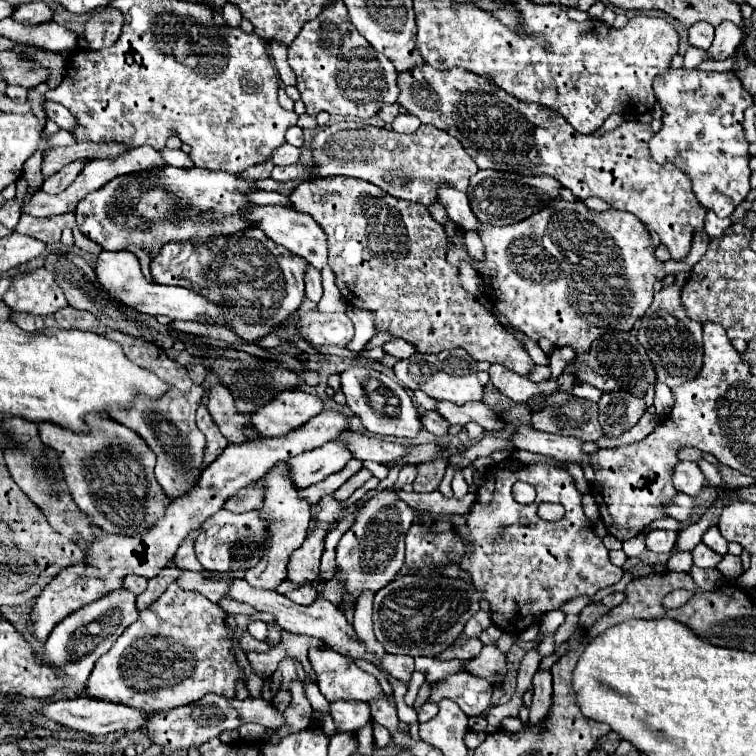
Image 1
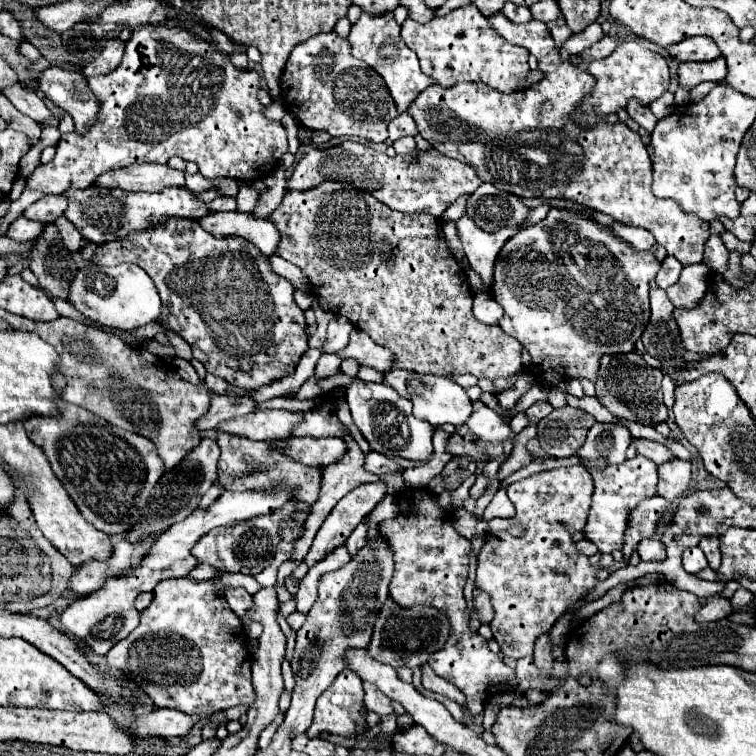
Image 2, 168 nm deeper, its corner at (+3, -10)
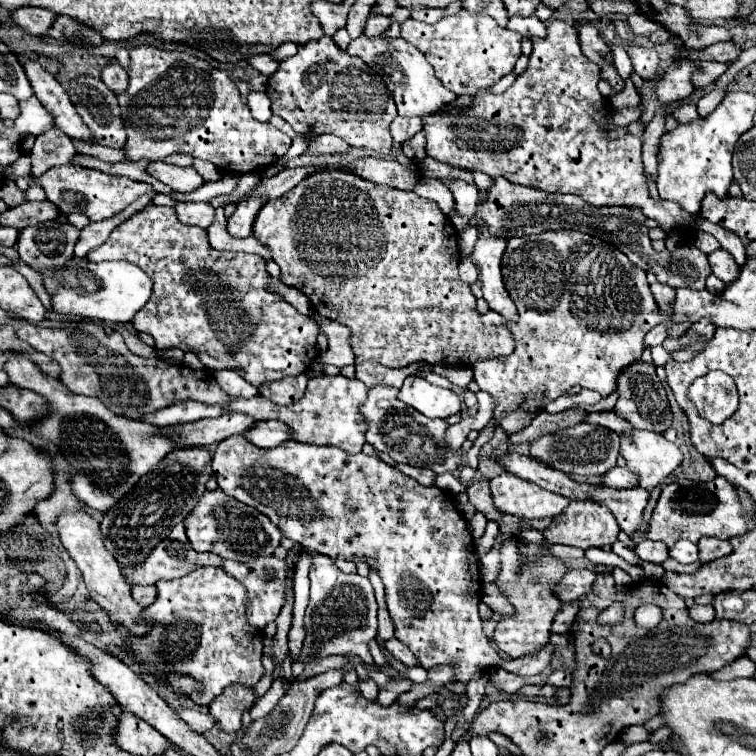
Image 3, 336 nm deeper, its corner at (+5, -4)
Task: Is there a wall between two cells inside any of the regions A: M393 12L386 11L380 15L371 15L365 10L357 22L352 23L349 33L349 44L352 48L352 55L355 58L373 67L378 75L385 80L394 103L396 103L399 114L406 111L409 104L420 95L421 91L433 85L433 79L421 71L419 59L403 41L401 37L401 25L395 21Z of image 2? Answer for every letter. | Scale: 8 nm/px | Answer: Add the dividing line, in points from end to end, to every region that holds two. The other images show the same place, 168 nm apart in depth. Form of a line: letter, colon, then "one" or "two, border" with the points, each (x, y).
A: one

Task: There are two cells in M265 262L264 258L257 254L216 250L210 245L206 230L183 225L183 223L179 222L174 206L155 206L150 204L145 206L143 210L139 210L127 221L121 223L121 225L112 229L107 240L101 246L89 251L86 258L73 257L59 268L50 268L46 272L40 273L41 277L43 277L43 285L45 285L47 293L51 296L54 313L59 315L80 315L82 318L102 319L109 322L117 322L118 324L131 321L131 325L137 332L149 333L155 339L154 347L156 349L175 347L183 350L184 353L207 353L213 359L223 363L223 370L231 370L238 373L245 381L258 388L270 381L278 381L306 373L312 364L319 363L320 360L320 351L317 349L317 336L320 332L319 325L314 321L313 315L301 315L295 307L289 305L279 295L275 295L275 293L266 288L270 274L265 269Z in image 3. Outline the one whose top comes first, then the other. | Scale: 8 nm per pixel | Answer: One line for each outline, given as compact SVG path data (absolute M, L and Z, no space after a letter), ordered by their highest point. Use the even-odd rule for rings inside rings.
M152 204L145 206L143 210L139 210L133 217L130 217L127 221L124 221L121 225L112 229L107 240L105 240L101 246L97 246L96 249L89 251L86 258L90 260L91 263L122 260L129 261L129 263L138 265L141 270L148 275L152 281L151 298L149 298L147 304L142 307L139 312L135 313L134 317L131 319L131 325L133 325L137 332L149 333L149 335L155 339L154 347L156 349L175 347L183 350L184 353L207 353L207 355L211 355L213 359L217 359L217 361L223 363L223 370L231 370L238 373L239 376L243 377L245 381L255 386L255 388L264 385L264 383L269 383L270 381L278 381L283 378L306 373L307 369L312 366L312 364L319 363L320 351L317 349L317 336L320 332L319 325L314 321L313 315L301 315L295 307L289 305L289 303L283 301L279 295L275 295L275 293L266 288L267 282L270 279L270 274L267 273L268 271L265 269L266 261L264 258L257 254L246 252L216 250L210 245L206 230L183 225L183 223L179 222L176 217L174 206L155 206Z
M73 257L59 268L40 273L43 285L51 296L53 311L59 315L127 323L152 295L152 281L148 275L138 265L125 260L91 263L87 258Z

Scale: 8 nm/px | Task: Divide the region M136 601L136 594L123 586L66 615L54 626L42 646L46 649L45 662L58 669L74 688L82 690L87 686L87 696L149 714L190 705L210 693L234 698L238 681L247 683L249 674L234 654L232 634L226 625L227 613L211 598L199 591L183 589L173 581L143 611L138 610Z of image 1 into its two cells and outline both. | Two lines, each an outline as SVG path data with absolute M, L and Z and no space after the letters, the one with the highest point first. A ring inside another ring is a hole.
M174 581L170 582L167 589L150 606L139 611L136 622L126 628L110 651L96 661L87 680L87 696L127 705L149 714L190 705L210 693L234 698L236 684L238 681L247 683L249 674L235 657L226 616L226 611L213 603L211 598L205 597L199 591L183 589Z
M123 586L66 615L54 626L42 646L43 650L46 649L46 655L43 654L45 662L58 669L68 684L82 690L87 686L88 677L99 657L108 653L126 628L136 622L139 615L136 601L136 594Z

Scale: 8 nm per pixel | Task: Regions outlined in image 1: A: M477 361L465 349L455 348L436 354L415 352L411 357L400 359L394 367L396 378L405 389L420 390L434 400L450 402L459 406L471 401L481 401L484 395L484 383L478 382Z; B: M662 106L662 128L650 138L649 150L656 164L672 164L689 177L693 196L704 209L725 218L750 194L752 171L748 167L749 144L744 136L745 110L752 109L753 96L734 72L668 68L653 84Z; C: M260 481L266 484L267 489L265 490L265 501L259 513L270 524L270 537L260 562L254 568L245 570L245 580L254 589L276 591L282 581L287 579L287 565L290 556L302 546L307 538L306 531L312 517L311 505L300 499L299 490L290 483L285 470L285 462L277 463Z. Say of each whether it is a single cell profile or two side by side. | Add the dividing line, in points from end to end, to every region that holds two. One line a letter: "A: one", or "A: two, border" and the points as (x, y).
A: one
B: one
C: one

